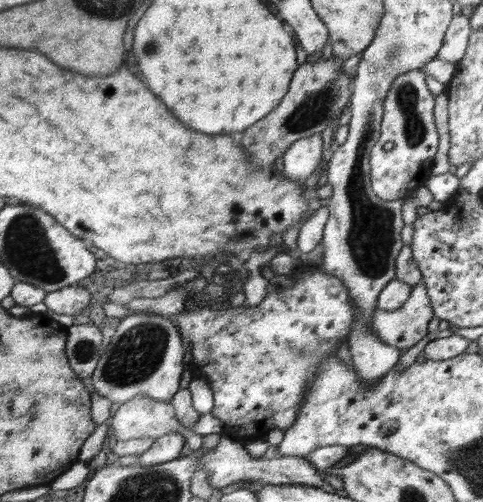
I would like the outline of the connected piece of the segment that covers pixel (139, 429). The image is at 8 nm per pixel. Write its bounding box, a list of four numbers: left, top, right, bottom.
[109,395,203,452]

